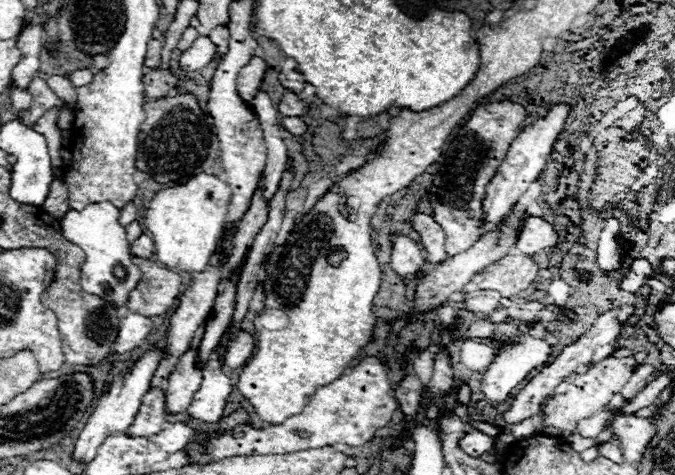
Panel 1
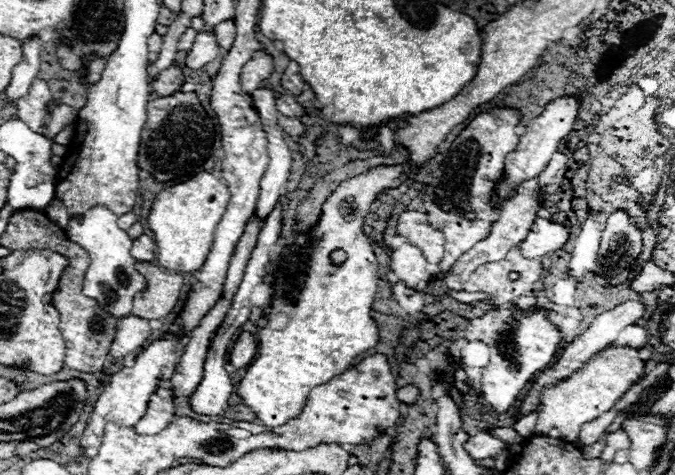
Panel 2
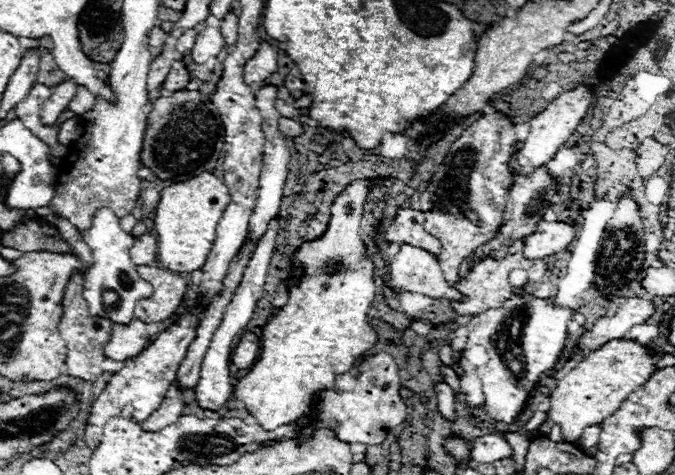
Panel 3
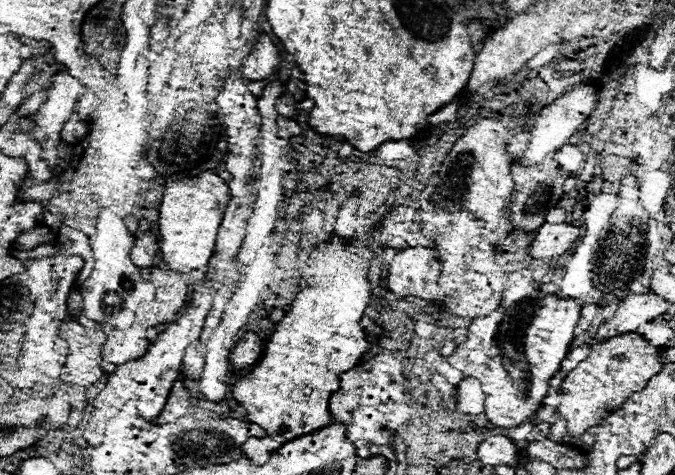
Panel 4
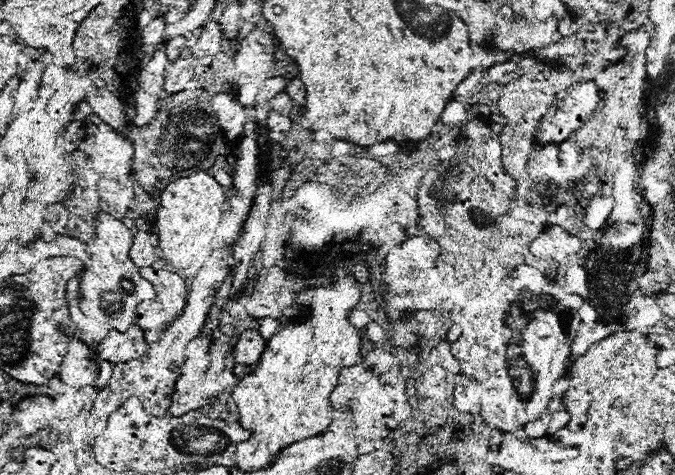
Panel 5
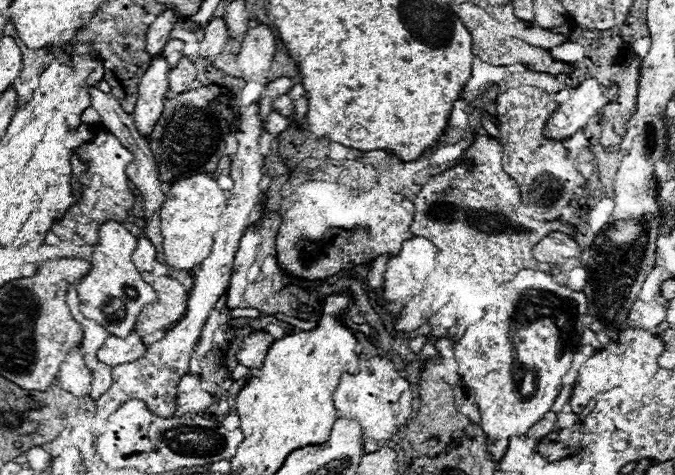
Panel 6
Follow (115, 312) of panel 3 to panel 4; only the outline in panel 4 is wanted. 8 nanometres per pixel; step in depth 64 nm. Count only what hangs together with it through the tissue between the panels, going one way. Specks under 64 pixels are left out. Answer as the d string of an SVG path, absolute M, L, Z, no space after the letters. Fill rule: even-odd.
M98 210L94 228L96 228L96 234L88 238L90 250L94 256L94 268L92 268L92 274L80 286L82 310L92 320L106 322L108 326L124 330L134 322L134 308L142 300L152 300L156 294L156 288L138 272L138 266L130 260L128 250L134 242L134 232L126 228L120 216L112 214L112 210ZM110 292L116 294L116 298L106 298L106 294Z

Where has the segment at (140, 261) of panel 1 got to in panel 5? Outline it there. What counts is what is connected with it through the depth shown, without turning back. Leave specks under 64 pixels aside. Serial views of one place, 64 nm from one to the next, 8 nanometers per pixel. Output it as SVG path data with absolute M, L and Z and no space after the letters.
M152 270L150 282L156 288L156 298L142 302L136 310L136 326L146 330L158 330L162 324L170 324L186 306L188 286L186 280L170 270Z

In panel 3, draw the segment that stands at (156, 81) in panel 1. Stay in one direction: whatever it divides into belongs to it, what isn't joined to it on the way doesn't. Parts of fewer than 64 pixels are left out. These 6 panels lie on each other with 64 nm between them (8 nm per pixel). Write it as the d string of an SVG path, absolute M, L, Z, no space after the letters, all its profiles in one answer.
M180 62L178 66L174 66L172 70L170 70L170 74L166 76L166 80L164 80L164 88L166 90L182 90L182 88L186 88L186 84L188 84L188 70L186 70L186 66Z

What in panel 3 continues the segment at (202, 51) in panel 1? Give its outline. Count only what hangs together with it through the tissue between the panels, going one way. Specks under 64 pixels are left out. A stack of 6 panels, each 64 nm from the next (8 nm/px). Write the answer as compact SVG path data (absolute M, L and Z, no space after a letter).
M208 26L206 30L202 30L202 32L198 34L196 44L194 44L190 56L192 56L192 60L194 60L196 64L204 64L208 58L218 56L222 48L224 48L224 38L222 38L220 30Z

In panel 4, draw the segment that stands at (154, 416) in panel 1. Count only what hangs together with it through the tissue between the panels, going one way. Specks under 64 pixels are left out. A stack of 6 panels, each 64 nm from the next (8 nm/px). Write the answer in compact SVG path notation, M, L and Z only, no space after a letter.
M180 380L174 382L168 402L164 404L164 410L160 412L160 416L156 418L156 422L174 422L176 418L180 418L188 408L190 408L190 392L184 388L184 384Z

